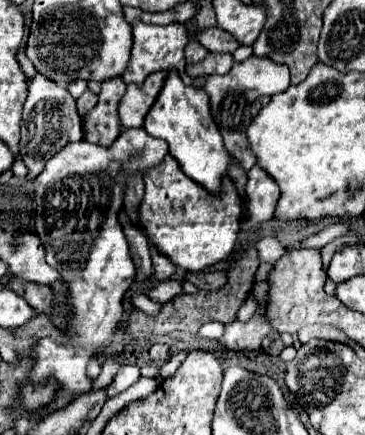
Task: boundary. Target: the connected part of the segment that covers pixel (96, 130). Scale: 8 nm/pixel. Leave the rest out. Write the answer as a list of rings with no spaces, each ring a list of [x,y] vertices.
[[[112,77],[102,83],[98,105],[84,115],[84,139],[98,145],[110,145],[122,131],[118,119],[118,101],[126,91],[122,77]]]

